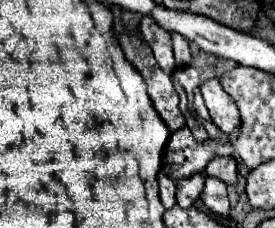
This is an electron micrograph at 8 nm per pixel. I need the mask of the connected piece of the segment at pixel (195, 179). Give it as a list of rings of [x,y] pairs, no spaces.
[[[194,174],[188,180],[180,180],[176,186],[176,202],[182,208],[192,206],[204,188],[204,174]]]

